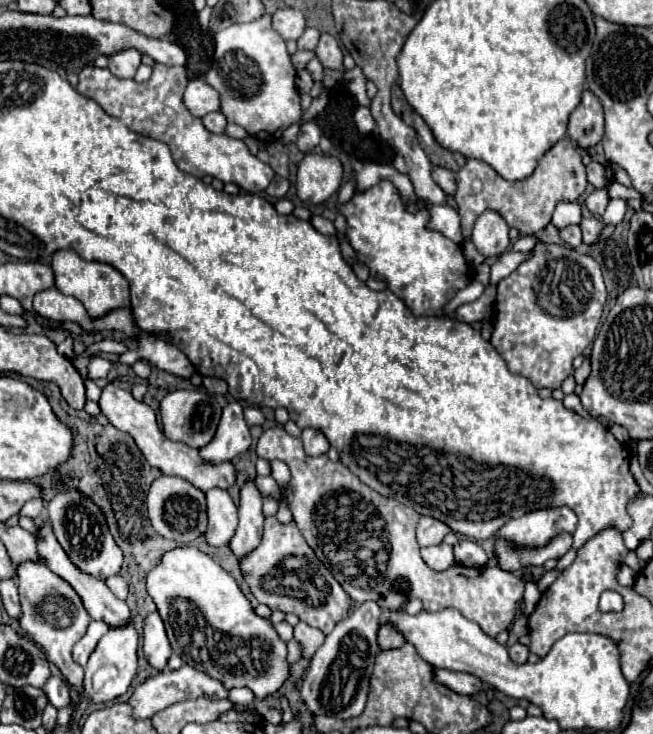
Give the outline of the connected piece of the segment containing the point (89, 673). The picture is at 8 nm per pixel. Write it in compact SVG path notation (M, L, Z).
M125 624L121 628L109 628L109 632L99 640L97 648L89 656L85 666L85 694L93 704L111 702L117 696L125 694L131 686L131 680L137 672L137 632L133 624Z

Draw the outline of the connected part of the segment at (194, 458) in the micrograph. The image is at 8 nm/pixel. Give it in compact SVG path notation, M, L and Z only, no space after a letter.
M107 384L103 388L103 394L101 394L101 400L99 400L99 406L101 406L101 412L109 418L109 422L119 428L121 432L127 432L133 436L133 440L137 442L139 450L143 452L145 460L153 466L153 468L159 468L163 474L171 474L171 476L181 476L185 480L189 480L193 486L197 486L199 490L207 492L211 488L223 488L227 490L229 486L235 484L237 480L237 470L233 466L233 462L219 462L219 464L211 464L211 462L205 462L201 456L199 456L199 450L193 450L189 446L185 446L183 442L173 442L169 438L165 438L165 434L161 432L159 424L157 424L157 416L155 412L145 404L145 402L139 402L131 396L131 392L123 390L123 388L117 388L113 384Z

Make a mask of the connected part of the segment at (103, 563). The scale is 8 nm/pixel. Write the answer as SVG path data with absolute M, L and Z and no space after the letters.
M63 490L49 502L47 512L49 512L49 522L53 528L53 534L57 536L65 554L69 554L71 562L81 572L93 574L93 578L97 578L97 580L105 580L105 578L117 576L121 572L123 554L121 554L119 546L115 544L101 510L89 498L83 498L77 490Z

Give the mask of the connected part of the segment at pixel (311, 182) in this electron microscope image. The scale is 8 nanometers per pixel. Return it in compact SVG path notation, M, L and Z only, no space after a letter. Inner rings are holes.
M307 152L297 172L297 194L301 200L319 204L339 190L343 178L343 166L339 158L331 154Z

